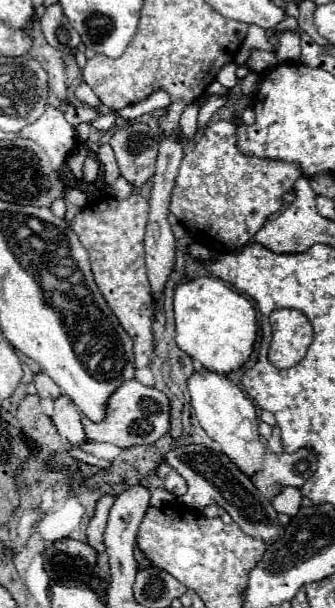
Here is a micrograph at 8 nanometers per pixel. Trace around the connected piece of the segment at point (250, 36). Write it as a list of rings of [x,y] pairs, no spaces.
[[[251,25],[251,27],[249,27],[249,33],[247,33],[247,37],[245,37],[245,41],[243,41],[237,57],[235,57],[235,63],[237,63],[237,65],[241,65],[241,63],[249,57],[251,47],[255,47],[255,49],[265,49],[265,51],[275,51],[275,47],[273,47],[273,45],[269,43],[269,39],[265,37],[265,31],[263,31],[261,27],[257,27],[257,25]]]

